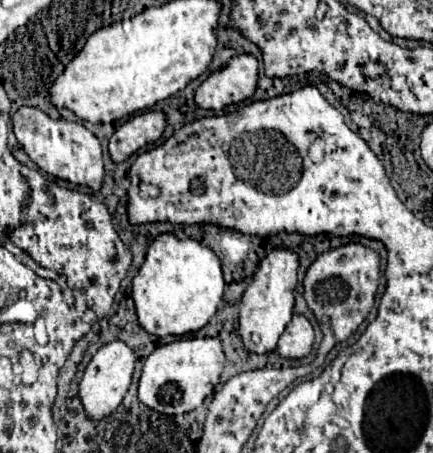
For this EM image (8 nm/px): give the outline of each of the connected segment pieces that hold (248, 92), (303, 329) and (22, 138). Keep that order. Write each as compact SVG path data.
M253 54L233 56L227 66L213 72L197 90L195 102L201 108L221 110L229 104L251 98L257 90L259 62Z
M295 314L289 326L285 328L285 332L281 334L277 352L283 358L305 358L313 348L313 340L315 340L315 334L313 334L311 322L305 316Z
M19 108L13 116L13 132L29 154L29 158L47 174L63 178L71 184L89 186L93 192L101 190L104 163L101 142L81 122L69 122L63 118L51 118L39 108Z

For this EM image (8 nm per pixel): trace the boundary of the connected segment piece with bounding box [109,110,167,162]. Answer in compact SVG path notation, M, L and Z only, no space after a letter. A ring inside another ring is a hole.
M149 110L133 116L121 128L117 128L109 140L109 154L113 162L123 162L139 148L159 140L165 126L167 126L167 116L161 110Z

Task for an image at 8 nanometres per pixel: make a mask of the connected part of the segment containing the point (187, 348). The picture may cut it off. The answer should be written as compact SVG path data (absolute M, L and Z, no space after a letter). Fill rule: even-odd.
M185 338L155 348L143 364L139 380L139 400L163 414L185 414L213 396L225 366L225 352L217 338Z

